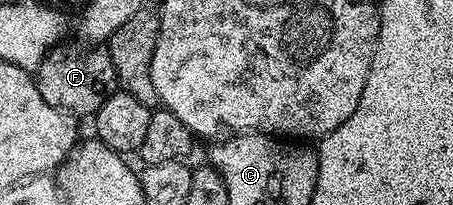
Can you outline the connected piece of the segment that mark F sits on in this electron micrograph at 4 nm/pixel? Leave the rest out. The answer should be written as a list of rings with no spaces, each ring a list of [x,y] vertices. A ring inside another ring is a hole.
[[[54,46],[45,55],[45,61],[35,70],[35,79],[43,102],[60,108],[78,118],[92,117],[107,102],[111,93],[118,91],[115,62],[105,46],[85,46],[81,48],[61,48]]]

